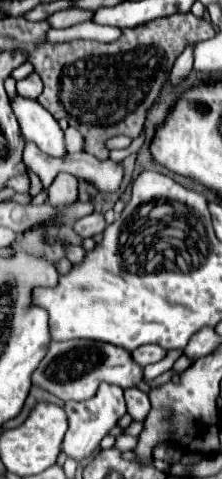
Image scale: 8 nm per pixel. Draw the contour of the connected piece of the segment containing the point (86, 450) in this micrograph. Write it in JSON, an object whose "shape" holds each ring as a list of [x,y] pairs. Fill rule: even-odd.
{"shape":[[[101,383],[95,397],[87,399],[87,401],[79,401],[79,403],[69,401],[69,403],[65,403],[65,411],[67,411],[69,431],[65,433],[65,439],[63,439],[63,451],[67,453],[67,457],[75,457],[77,461],[83,461],[99,449],[101,439],[117,425],[117,419],[121,415],[125,415],[123,389],[109,385],[109,383]]]}

